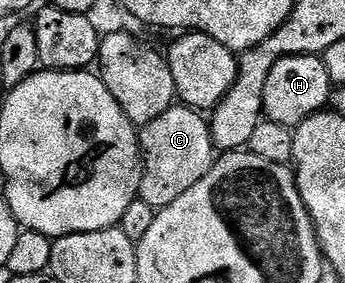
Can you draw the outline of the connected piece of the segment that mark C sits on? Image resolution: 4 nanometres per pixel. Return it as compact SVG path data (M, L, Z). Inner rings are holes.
M175 103L157 119L138 130L139 147L143 155L143 178L138 198L149 203L156 211L169 207L181 199L193 183L201 183L215 165L217 150L211 137L208 118L200 110Z

